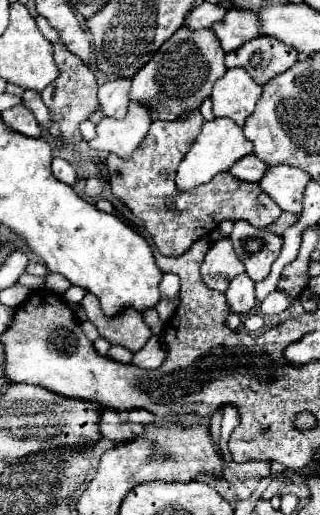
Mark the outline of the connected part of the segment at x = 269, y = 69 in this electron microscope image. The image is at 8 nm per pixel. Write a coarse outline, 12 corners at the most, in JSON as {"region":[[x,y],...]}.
{"region":[[256,37],[232,53],[226,67],[244,67],[264,85],[296,61],[296,49]]}

